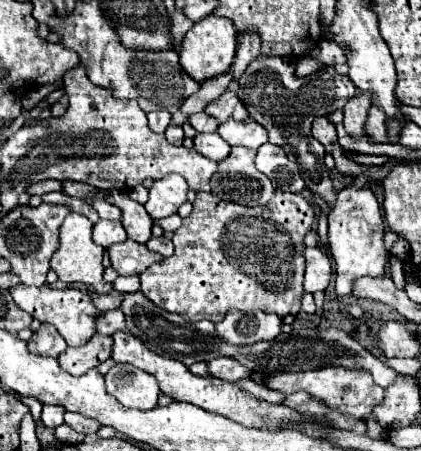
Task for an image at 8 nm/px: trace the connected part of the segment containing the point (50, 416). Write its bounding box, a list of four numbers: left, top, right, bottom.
[41,405,65,429]

